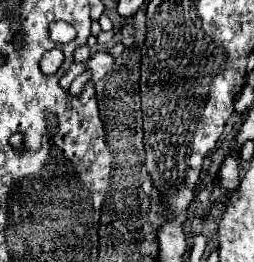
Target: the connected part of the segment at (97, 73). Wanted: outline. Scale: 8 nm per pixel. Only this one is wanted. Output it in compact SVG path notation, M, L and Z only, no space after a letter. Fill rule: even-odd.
M101 50L101 52L95 52L89 60L87 60L87 70L91 72L91 80L93 82L99 82L107 72L111 72L113 68L113 56L107 52L107 50Z

